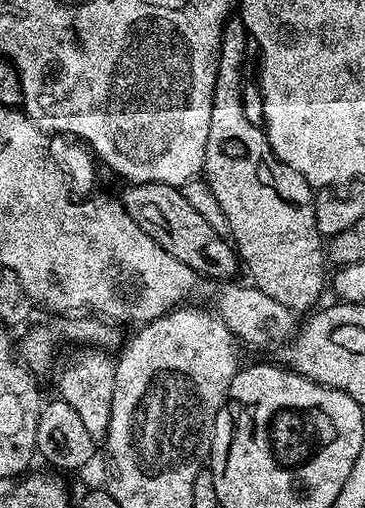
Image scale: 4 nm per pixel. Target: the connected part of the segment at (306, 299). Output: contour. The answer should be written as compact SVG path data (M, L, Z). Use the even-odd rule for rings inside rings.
M241 17L226 18L221 29L203 180L211 188L215 200L219 200L223 216L227 216L231 242L236 249L240 265L249 269L248 281L256 286L259 292L263 292L263 296L271 296L271 300L283 304L283 308L294 312L309 312L318 305L316 302L320 300L321 293L327 290L327 250L323 245L323 236L317 231L315 224L315 190L307 180L303 180L303 176L299 176L299 172L295 172L295 168L278 160L264 129L247 120L244 115L241 73L245 70L245 49L248 46L251 46L249 30Z

